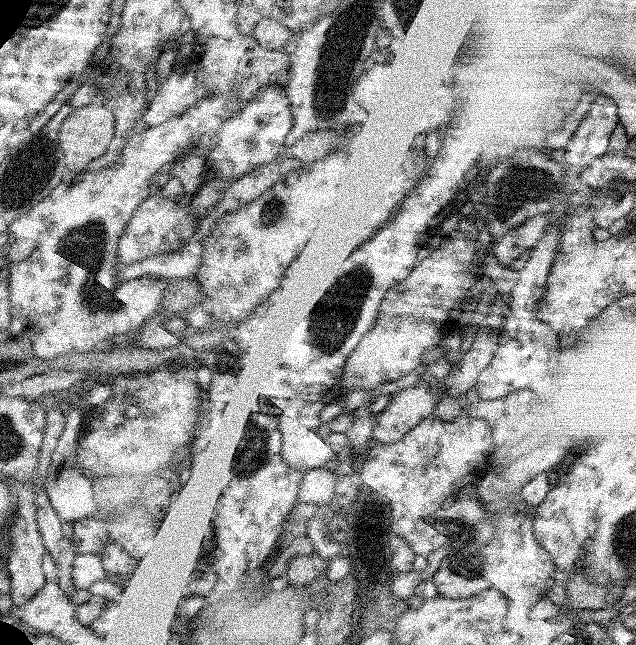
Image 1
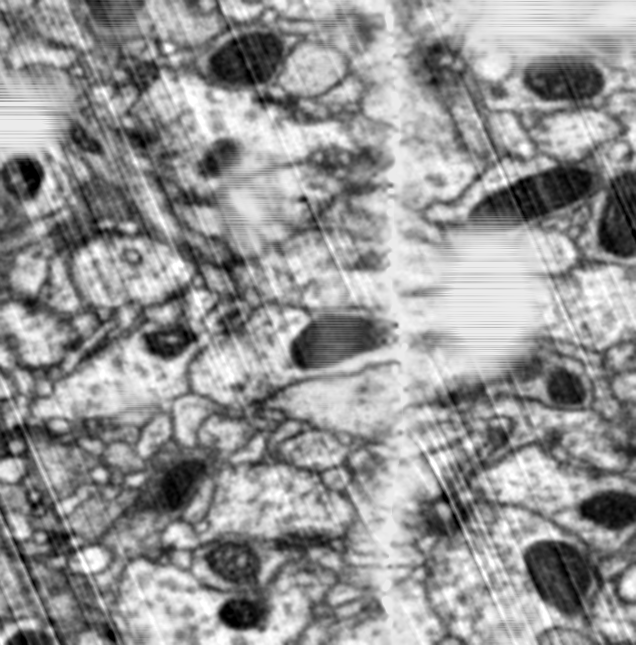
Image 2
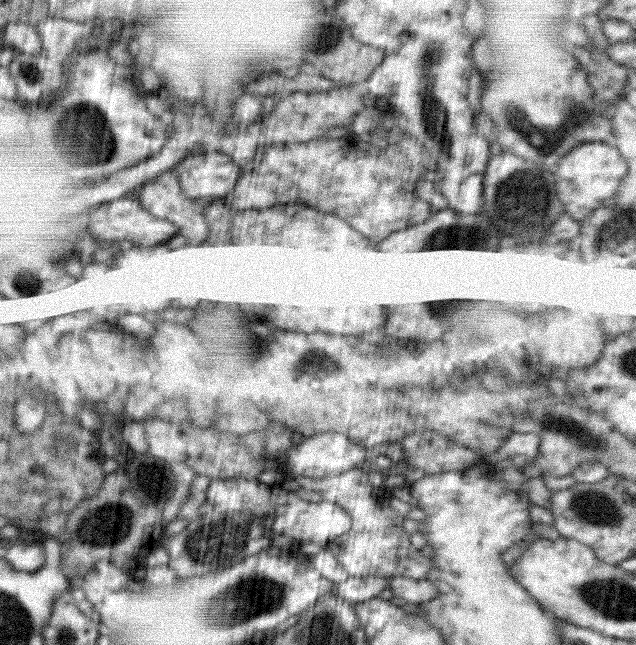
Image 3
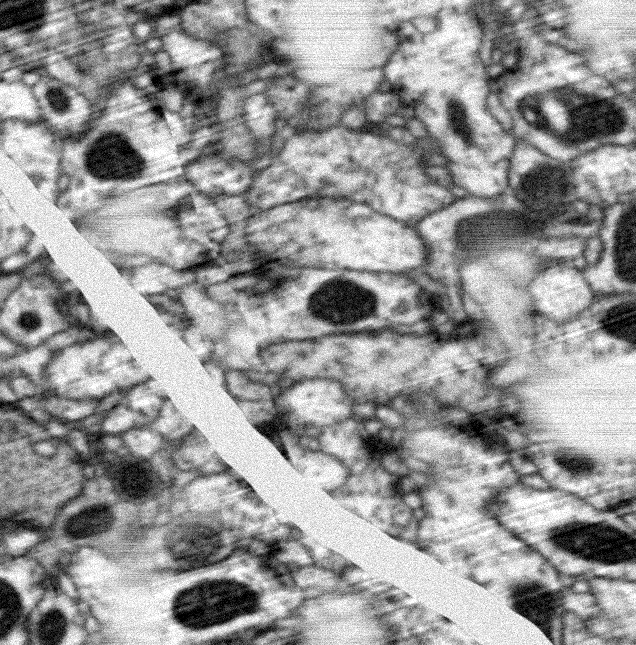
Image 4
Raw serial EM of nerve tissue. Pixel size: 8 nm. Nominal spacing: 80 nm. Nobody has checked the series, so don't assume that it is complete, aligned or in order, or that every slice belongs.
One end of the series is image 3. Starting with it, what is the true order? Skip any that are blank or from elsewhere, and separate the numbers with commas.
3, 4, 2, 1

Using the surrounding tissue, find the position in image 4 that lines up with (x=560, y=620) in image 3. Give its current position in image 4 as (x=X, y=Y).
(x=555, y=565)

